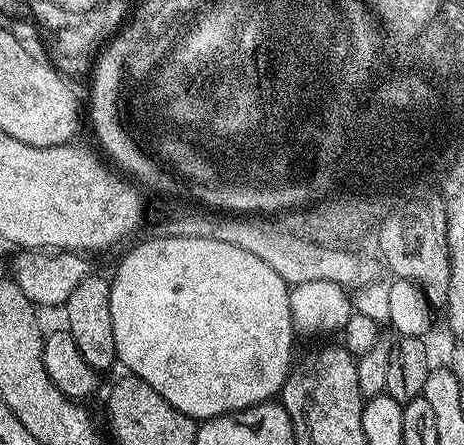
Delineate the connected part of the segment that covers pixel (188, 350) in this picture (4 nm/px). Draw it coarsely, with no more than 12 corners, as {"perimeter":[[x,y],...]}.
{"perimeter":[[216,239],[142,240],[117,357],[207,421],[274,400],[290,286]]}

